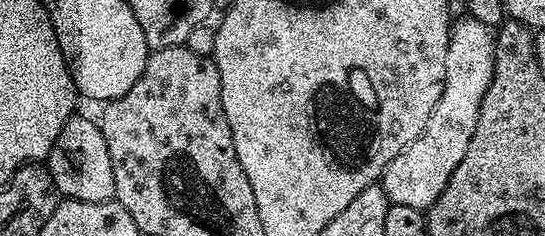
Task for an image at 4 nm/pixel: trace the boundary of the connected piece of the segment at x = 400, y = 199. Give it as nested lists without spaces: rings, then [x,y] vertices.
[[[465,16],[460,17],[450,27],[448,60],[444,88],[424,132],[388,168],[382,173],[380,185],[387,200],[396,206],[407,206],[420,211],[429,210],[431,204],[444,192],[456,164],[464,160],[468,144],[476,132],[476,120],[480,116],[480,104],[484,92],[494,75],[494,34],[491,27],[480,24],[480,20]]]

